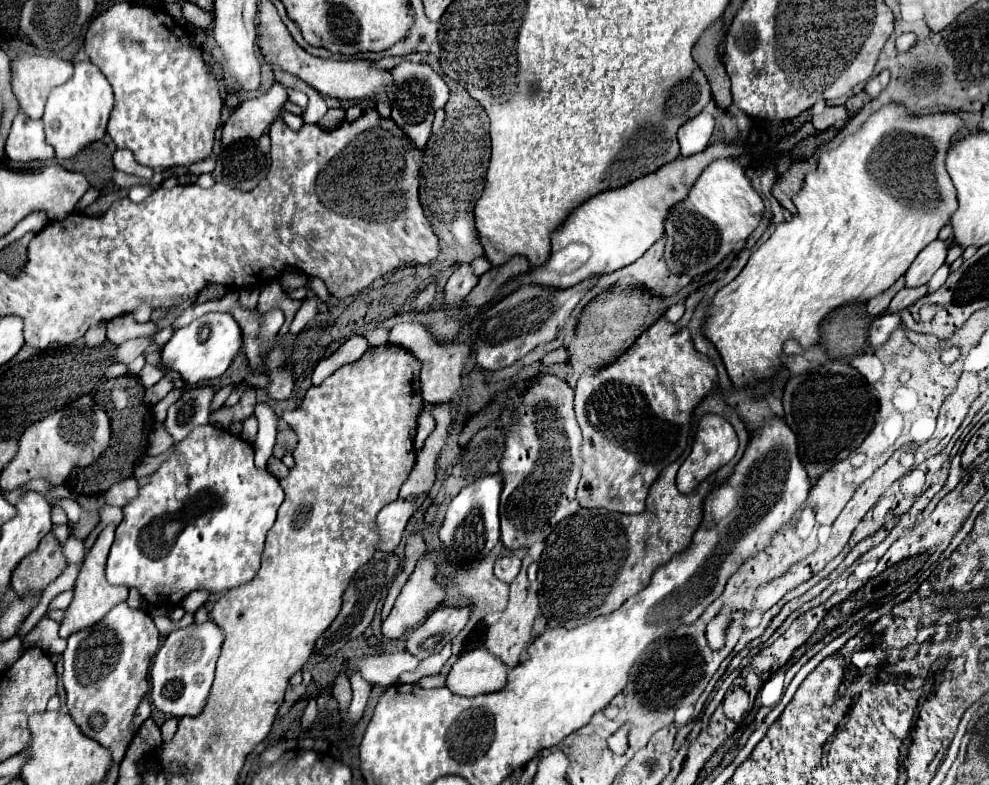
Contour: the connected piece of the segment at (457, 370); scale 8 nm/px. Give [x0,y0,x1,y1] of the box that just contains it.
[390,323,470,403]

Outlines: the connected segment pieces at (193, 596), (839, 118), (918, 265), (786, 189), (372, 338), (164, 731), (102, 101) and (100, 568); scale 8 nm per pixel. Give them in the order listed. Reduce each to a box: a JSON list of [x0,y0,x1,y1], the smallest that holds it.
[[180,593,208,613],[812,105,848,131],[906,239,946,287],[772,161,810,213],[365,326,389,347],[160,718,178,742],[42,61,114,159],[60,525,128,639]]

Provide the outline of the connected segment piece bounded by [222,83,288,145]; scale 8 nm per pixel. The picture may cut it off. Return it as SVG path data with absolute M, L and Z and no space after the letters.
M274 83L264 95L246 99L224 123L222 143L228 145L246 137L260 137L276 117L280 117L288 101L288 91L280 83Z

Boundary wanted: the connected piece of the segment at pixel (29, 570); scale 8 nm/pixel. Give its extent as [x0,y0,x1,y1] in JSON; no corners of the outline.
[12,533,66,593]

